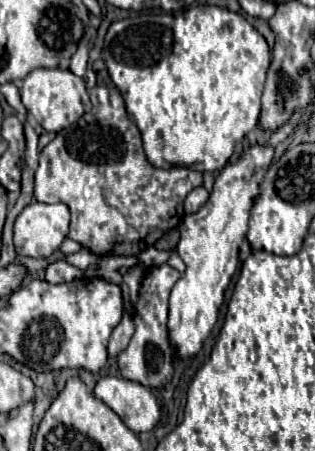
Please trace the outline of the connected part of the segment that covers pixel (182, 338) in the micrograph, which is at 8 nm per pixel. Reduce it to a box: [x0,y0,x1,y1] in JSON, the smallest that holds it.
[169,143,275,359]

